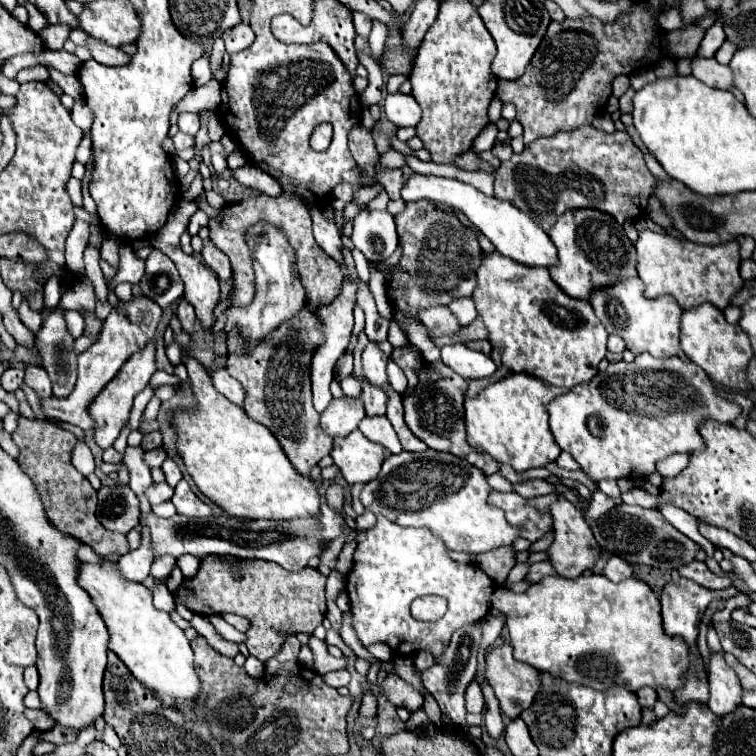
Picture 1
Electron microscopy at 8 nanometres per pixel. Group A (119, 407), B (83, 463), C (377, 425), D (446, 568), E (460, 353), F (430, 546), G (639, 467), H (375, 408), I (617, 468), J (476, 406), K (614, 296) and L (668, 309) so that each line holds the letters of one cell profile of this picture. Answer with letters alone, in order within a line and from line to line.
A
B
C
D F
E
G I
H
J
K L

